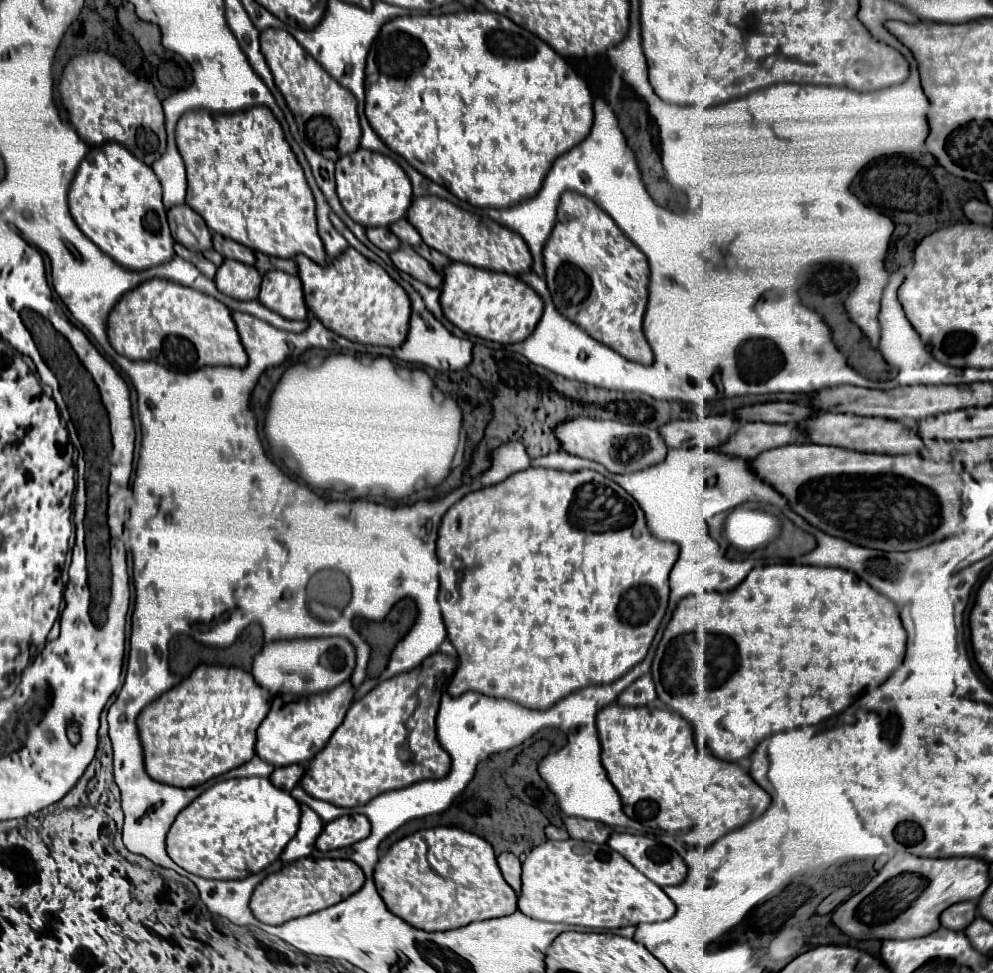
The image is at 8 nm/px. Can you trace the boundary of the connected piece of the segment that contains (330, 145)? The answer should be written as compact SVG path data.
M265 29L261 31L261 51L273 73L275 85L285 97L287 107L291 109L299 131L305 133L311 147L323 157L337 161L339 157L357 151L361 139L361 127L357 117L357 101L341 87L327 71L303 51L303 47L283 29Z

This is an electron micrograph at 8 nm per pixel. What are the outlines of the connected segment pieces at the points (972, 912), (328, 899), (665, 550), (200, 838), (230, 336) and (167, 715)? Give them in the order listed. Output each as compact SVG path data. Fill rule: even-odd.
M963 901L963 903L955 903L949 909L945 909L939 921L947 929L965 931L967 925L975 919L975 915L977 915L977 901Z
M305 857L283 865L281 871L267 875L253 891L251 911L253 915L267 925L281 925L291 919L311 915L315 911L327 909L349 895L357 893L363 887L365 875L357 863L349 859L313 859Z
M529 467L519 471L505 481L467 493L461 501L457 501L439 523L439 537L437 537L437 557L439 557L439 605L443 613L443 621L447 627L447 637L459 653L459 667L447 687L449 695L463 695L467 691L477 691L489 697L503 697L511 699L529 709L547 709L565 695L589 687L611 683L625 675L631 667L645 659L651 641L659 629L659 623L667 609L669 599L669 571L673 569L679 555L677 543L659 541L651 535L645 525L645 515L635 503L635 499L619 487L615 481L603 477L597 471L581 469L575 473L557 471L557 469L541 469ZM463 571L463 581L459 583L457 573Z
M243 777L219 781L177 815L167 833L167 853L179 867L193 875L205 879L245 879L279 859L285 845L297 833L299 815L299 803L287 791L279 791L269 779Z
M167 279L143 281L139 287L135 287L135 291L129 291L129 295L123 295L123 299L117 301L117 305L111 309L107 317L107 337L111 347L119 355L133 361L139 361L139 359L155 361L167 367L169 371L187 373L207 365L233 365L233 367L247 365L247 353L237 335L235 323L231 319L231 311L221 301Z
M197 665L187 679L149 703L137 717L145 771L151 779L175 787L195 787L227 773L255 755L255 731L269 713L271 693L259 687L251 673L239 667Z

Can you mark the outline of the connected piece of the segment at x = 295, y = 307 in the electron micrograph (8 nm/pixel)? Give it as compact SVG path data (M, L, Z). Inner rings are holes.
M269 271L263 275L259 301L285 319L307 319L307 307L299 277L283 271Z

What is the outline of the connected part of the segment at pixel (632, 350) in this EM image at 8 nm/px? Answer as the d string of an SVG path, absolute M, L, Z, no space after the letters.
M573 191L561 195L557 225L543 247L543 265L553 303L561 315L621 357L641 365L653 363L653 351L641 329L649 285L647 257L585 195Z

